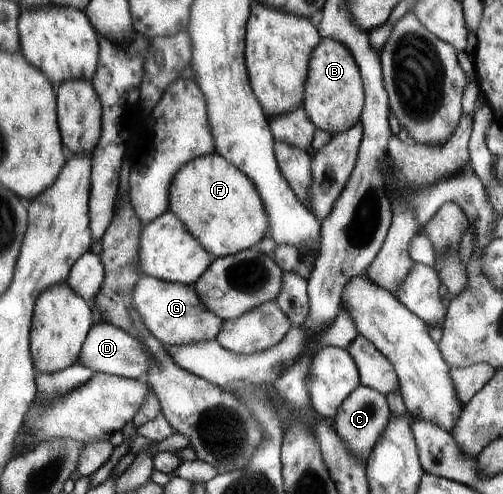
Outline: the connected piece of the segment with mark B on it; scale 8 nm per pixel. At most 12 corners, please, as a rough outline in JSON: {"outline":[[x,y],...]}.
{"outline":[[342,42],[310,54],[304,102],[331,135],[361,118],[359,66]]}

